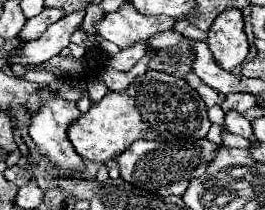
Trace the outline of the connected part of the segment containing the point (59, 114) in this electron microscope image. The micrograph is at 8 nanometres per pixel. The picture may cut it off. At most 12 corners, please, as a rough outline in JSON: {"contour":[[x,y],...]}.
{"contour":[[46,86],[30,112],[30,138],[52,164],[82,170],[66,128],[80,116],[74,102]]}

